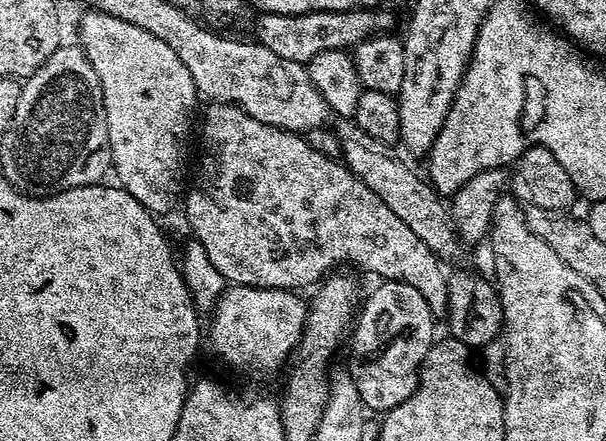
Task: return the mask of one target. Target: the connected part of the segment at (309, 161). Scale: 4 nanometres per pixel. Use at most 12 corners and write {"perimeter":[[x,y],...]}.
{"perimeter":[[211,103],[187,221],[231,285],[444,262],[342,160]]}

